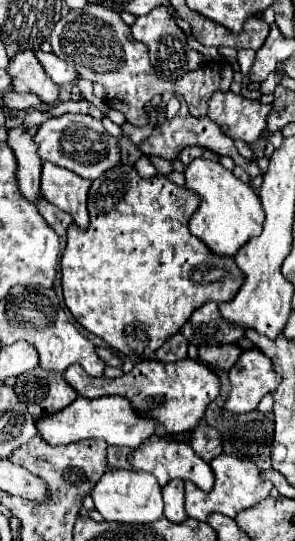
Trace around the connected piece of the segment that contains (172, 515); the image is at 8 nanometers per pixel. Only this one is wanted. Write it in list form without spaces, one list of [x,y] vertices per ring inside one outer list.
[[[174,479],[170,483],[166,483],[162,487],[162,495],[164,495],[164,517],[180,523],[186,519],[186,511],[184,511],[184,481]]]

